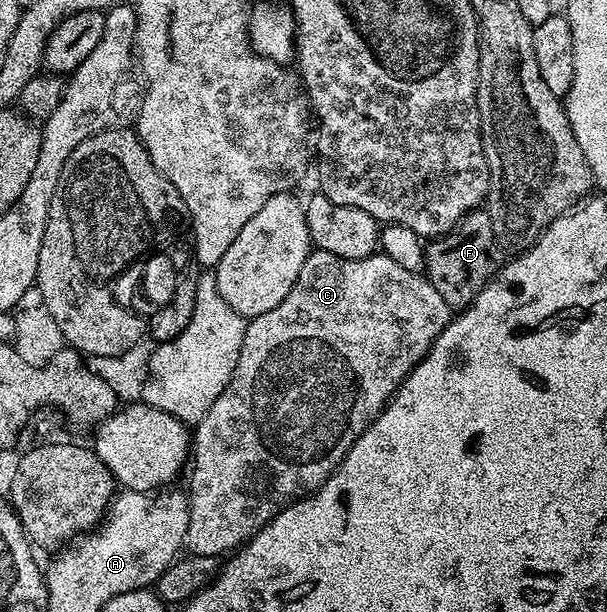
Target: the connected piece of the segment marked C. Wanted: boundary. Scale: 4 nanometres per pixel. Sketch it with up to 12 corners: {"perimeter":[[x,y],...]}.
{"perimeter":[[314,249],[192,431],[188,553],[314,494],[450,317]]}

